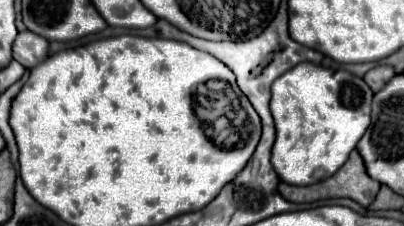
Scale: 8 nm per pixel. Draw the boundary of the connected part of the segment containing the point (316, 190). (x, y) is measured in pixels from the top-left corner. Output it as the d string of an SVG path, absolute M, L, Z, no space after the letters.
M354 149L354 153L350 153L346 165L342 165L342 169L338 169L338 173L334 173L330 179L326 179L318 185L312 185L312 187L296 187L296 185L280 183L278 189L280 189L280 195L292 203L348 197L348 199L360 203L362 207L368 207L374 201L374 197L380 189L380 183L374 181L366 173L364 161L362 161L360 153Z

